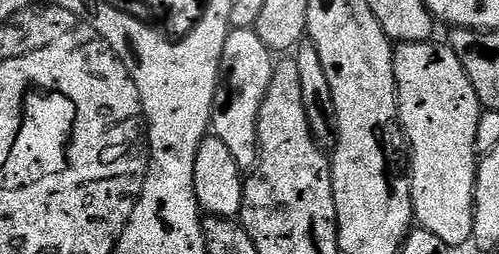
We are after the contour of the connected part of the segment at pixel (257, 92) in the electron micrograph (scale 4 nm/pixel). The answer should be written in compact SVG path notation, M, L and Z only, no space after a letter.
M253 29L231 30L229 37L224 41L220 86L214 98L210 126L212 134L220 141L224 141L224 145L228 145L228 153L232 153L232 157L236 157L236 165L244 173L253 172L254 168L258 166L258 118L262 102L274 76L275 66L275 56L268 49L268 45L264 45L264 41L260 41L257 31Z

